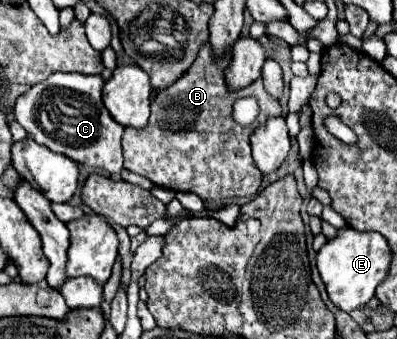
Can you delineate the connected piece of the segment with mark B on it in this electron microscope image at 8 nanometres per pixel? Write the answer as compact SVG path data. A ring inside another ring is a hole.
M209 42L199 50L197 60L173 86L153 94L151 118L143 130L125 128L123 134L123 158L125 168L149 178L155 186L163 186L175 192L195 192L203 200L223 200L235 196L255 196L263 174L253 164L249 138L257 126L267 118L283 114L281 104L275 102L263 88L263 80L255 80L249 86L233 92L223 74L231 64L231 48L223 58L215 58ZM255 96L259 100L259 118L251 126L239 126L231 118L231 108L237 98Z

